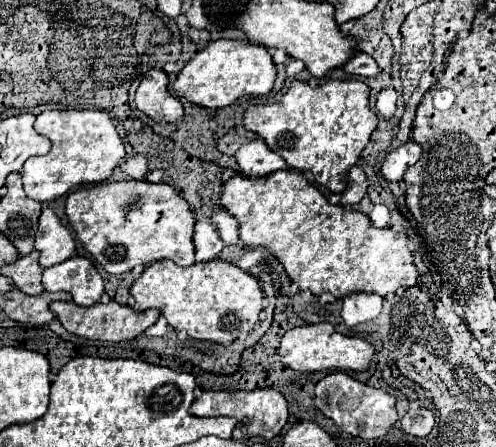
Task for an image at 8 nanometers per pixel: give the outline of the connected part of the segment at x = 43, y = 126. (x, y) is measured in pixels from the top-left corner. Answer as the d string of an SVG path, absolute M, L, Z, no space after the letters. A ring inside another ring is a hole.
M44 110L36 116L34 130L52 142L46 156L32 156L22 168L26 196L38 202L52 202L80 184L106 180L126 158L122 138L104 110Z

